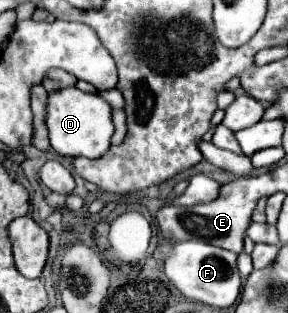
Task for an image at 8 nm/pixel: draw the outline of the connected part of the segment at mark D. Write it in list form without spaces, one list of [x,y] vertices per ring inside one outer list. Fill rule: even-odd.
[[[76,87],[48,93],[46,127],[50,131],[52,149],[64,157],[82,157],[84,155],[88,159],[96,159],[108,151],[110,137],[114,133],[110,105],[96,93],[94,95],[82,93]]]

